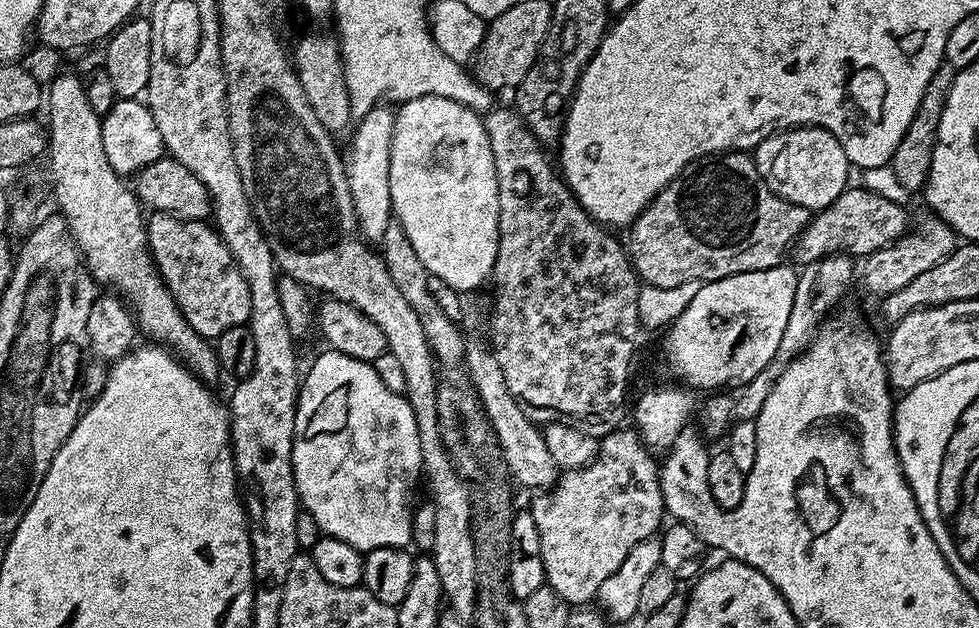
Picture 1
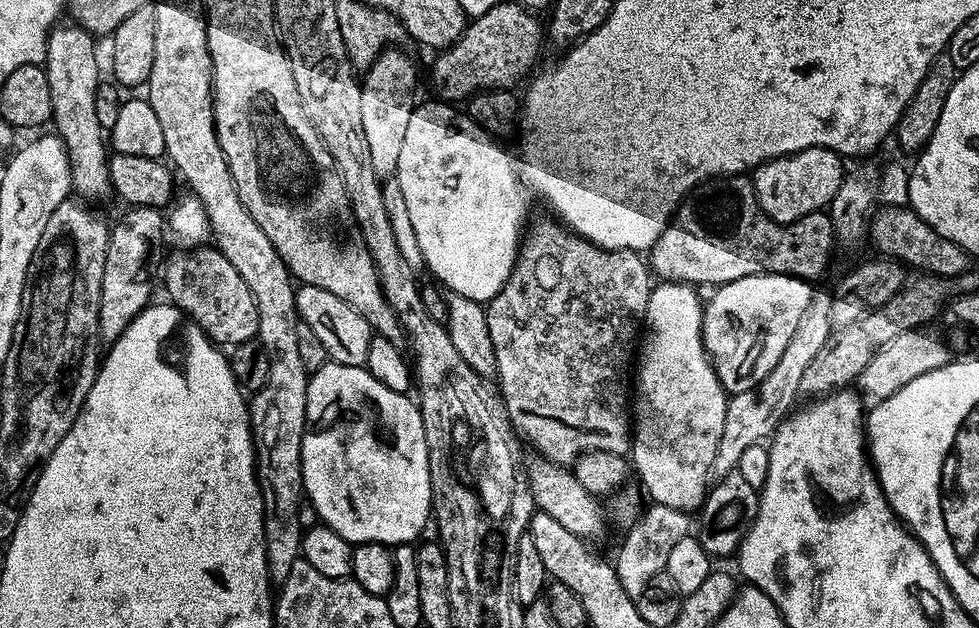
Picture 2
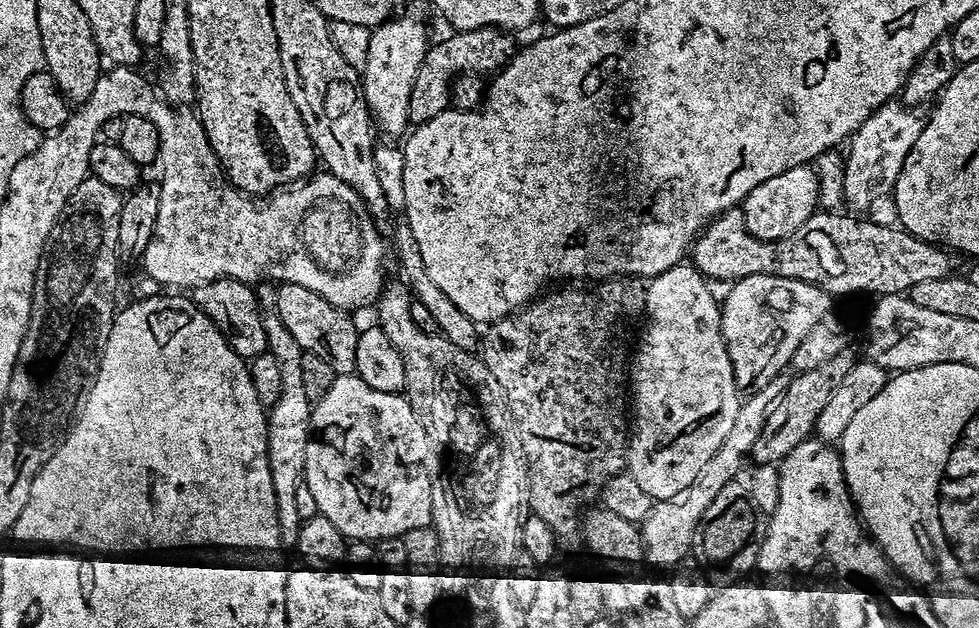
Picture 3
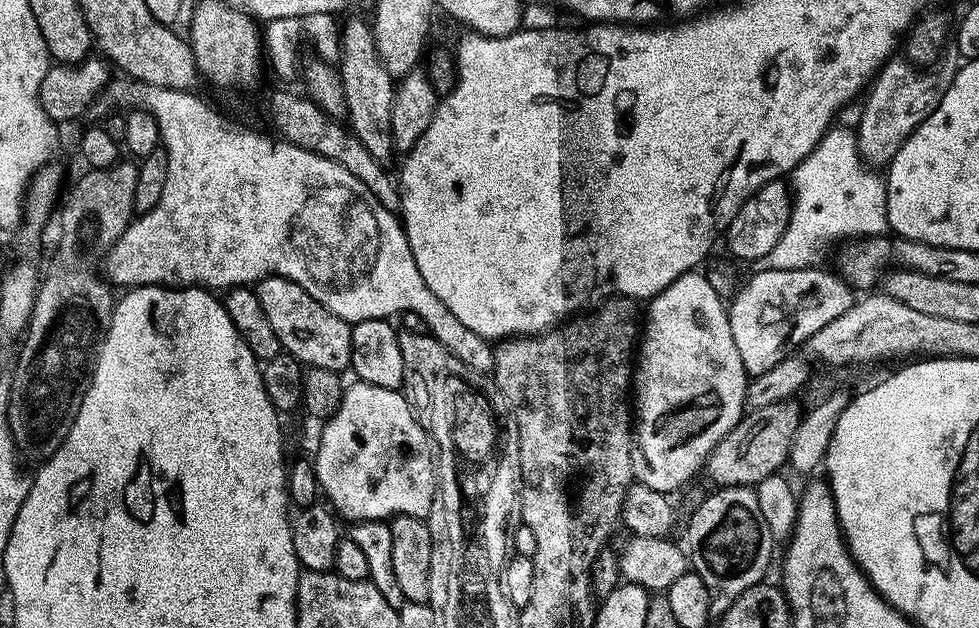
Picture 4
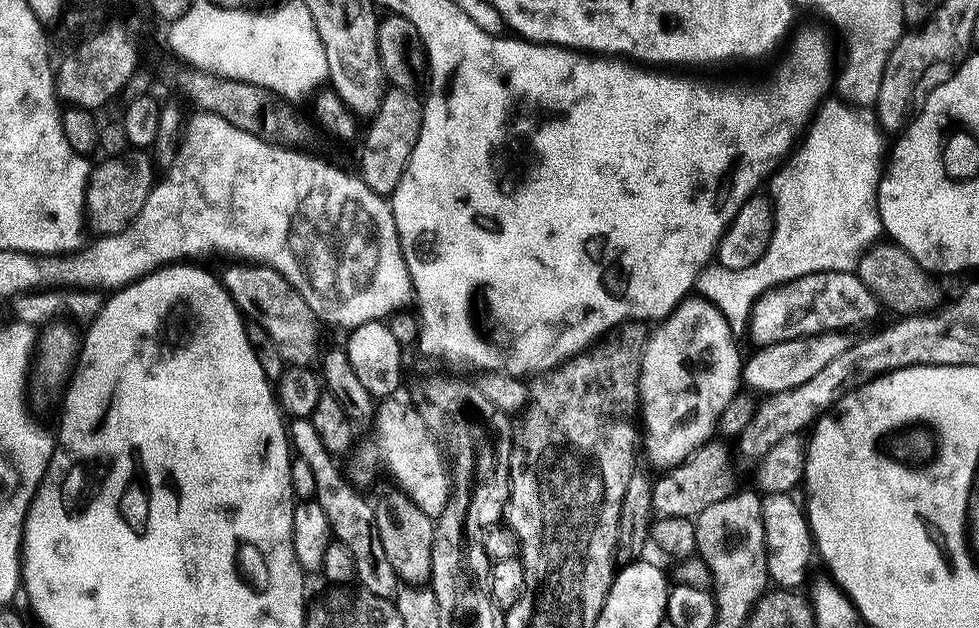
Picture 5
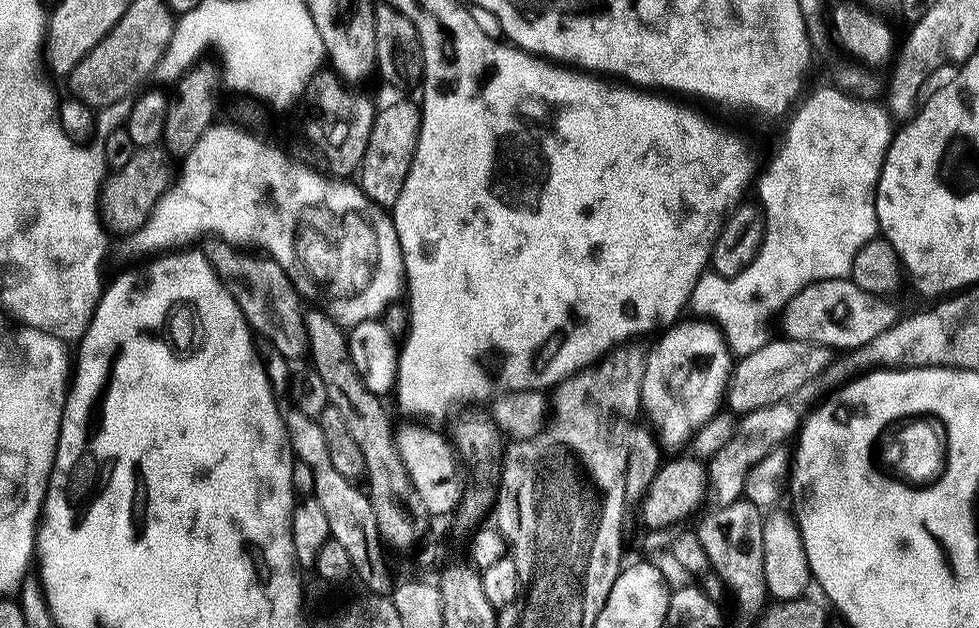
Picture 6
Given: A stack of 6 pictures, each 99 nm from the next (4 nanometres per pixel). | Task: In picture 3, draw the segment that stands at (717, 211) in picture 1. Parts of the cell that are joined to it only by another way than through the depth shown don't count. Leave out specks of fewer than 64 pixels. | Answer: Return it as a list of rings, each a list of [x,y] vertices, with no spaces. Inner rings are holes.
[[[739,207],[727,208],[721,216],[715,216],[705,224],[704,231],[697,236],[690,249],[690,260],[701,276],[709,281],[735,282],[747,276],[781,276],[810,282],[833,298],[846,296],[850,292],[876,292],[877,297],[898,296],[907,294],[911,288],[918,286],[918,282],[953,275],[953,253],[947,247],[912,236],[899,226],[875,224],[871,218],[861,218],[856,214],[839,216],[838,213],[836,210],[817,210],[809,220],[802,222],[802,226],[798,226],[798,230],[794,230],[794,234],[781,240],[759,240],[746,230],[743,211]]]

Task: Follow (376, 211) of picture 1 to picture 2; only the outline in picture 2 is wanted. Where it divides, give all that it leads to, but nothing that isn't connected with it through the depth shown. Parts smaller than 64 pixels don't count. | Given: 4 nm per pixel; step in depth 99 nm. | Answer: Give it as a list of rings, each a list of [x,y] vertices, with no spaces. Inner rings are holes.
[[[389,47],[363,73],[362,127],[366,130],[366,146],[370,150],[370,162],[374,162],[377,177],[388,178],[398,166],[398,154],[402,154],[402,142],[406,142],[406,129],[410,114],[418,107],[416,100],[416,64],[401,49]]]

